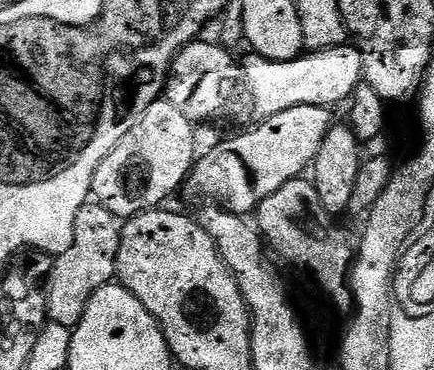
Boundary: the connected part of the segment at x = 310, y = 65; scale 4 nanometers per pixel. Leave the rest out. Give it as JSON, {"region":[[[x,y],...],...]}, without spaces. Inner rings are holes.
{"region":[[[343,45],[341,47],[329,47],[323,51],[311,51],[309,53],[303,53],[298,56],[297,59],[289,59],[288,61],[272,61],[268,57],[263,55],[256,55],[253,53],[247,54],[248,57],[244,58],[240,63],[240,75],[244,80],[244,87],[250,90],[250,99],[254,102],[254,115],[255,120],[261,121],[268,117],[276,117],[276,113],[284,113],[284,109],[292,109],[296,105],[316,105],[317,107],[325,107],[327,109],[334,109],[337,103],[345,104],[349,100],[350,96],[353,95],[354,90],[358,87],[359,83],[363,82],[362,77],[362,55],[358,52],[358,48],[353,45]]]}

